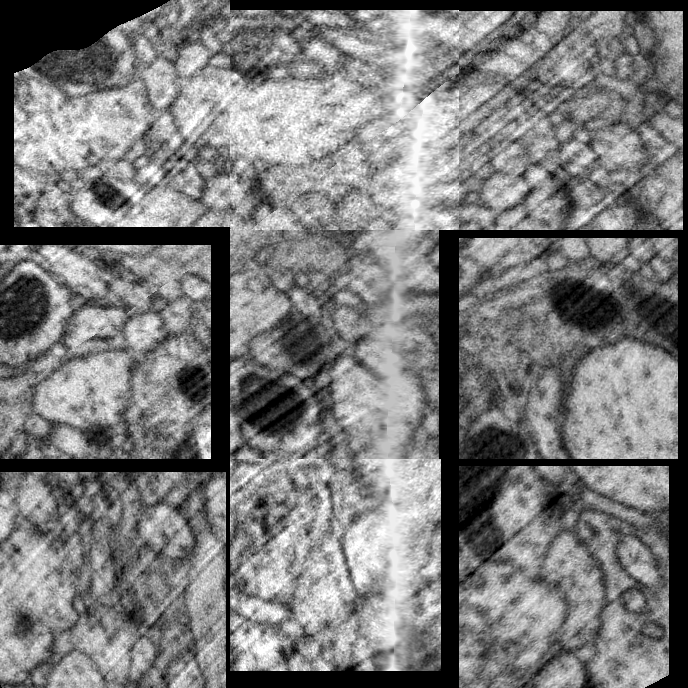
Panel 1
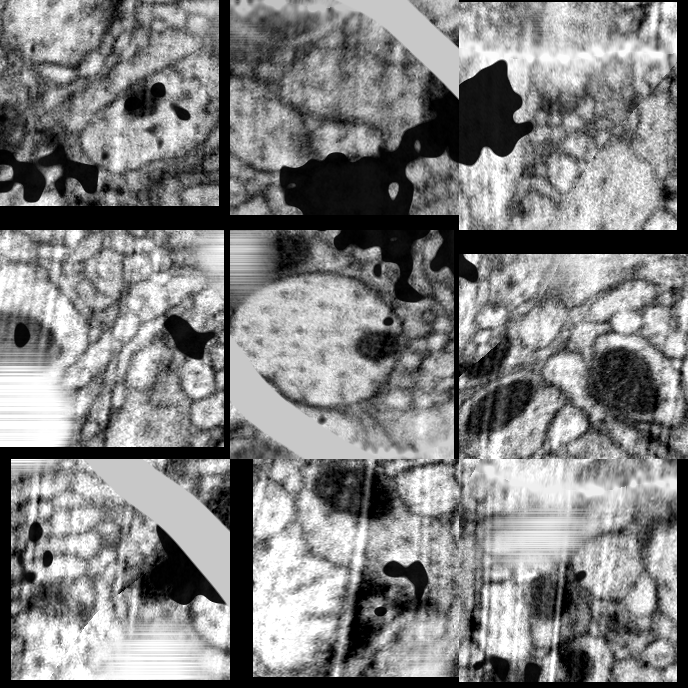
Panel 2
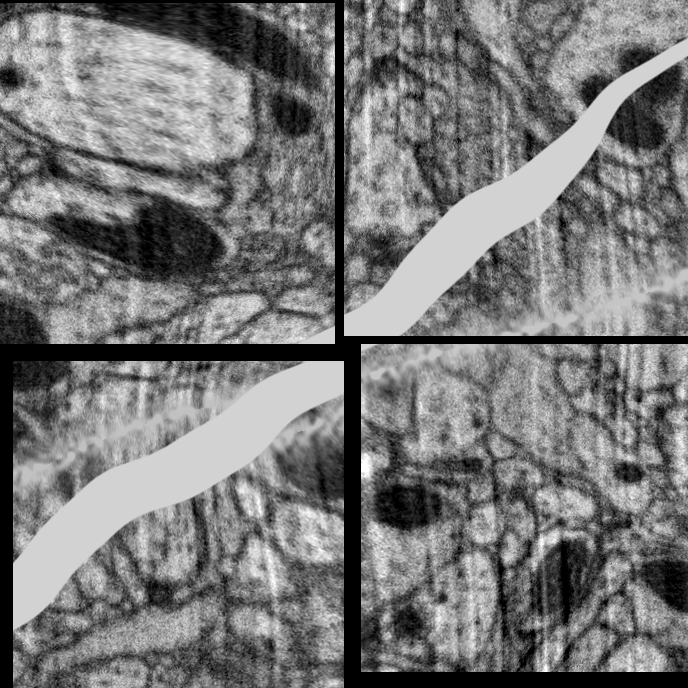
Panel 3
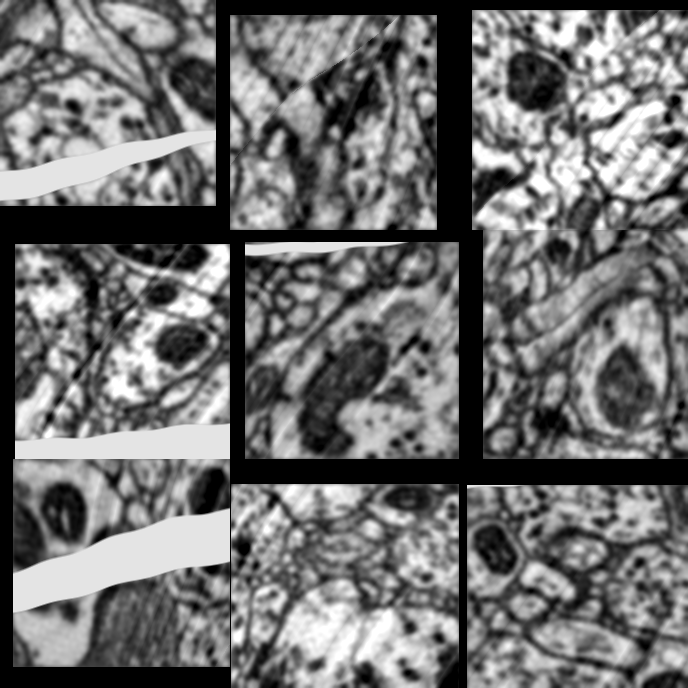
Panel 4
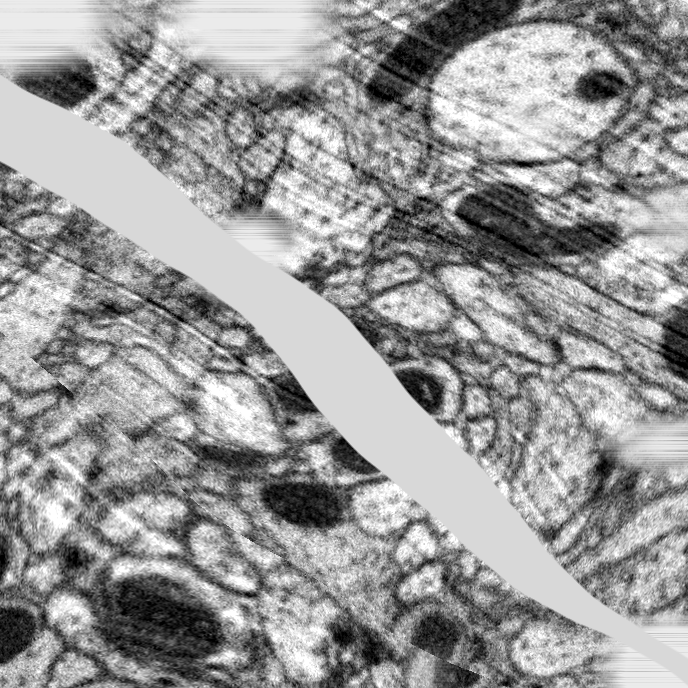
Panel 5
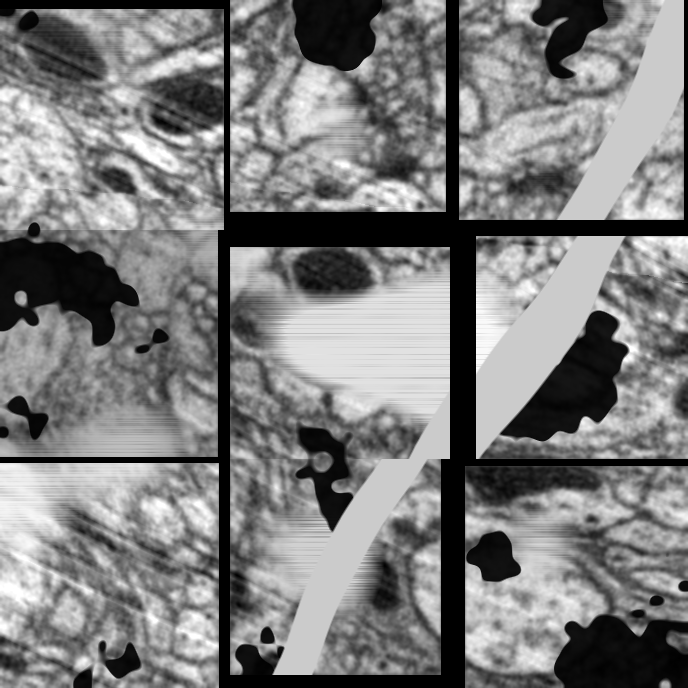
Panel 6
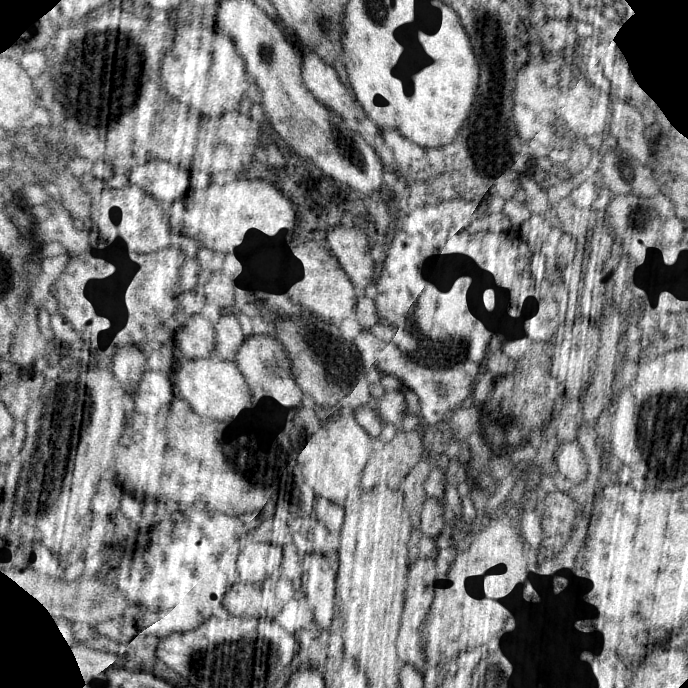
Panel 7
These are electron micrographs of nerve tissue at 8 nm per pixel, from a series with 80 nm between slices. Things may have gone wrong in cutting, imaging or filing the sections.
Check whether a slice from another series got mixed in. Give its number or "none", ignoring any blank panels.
4

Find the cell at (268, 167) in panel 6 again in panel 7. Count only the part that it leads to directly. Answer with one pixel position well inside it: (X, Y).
(257, 561)

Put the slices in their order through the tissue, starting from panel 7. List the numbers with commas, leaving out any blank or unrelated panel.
7, 2, 5, 3, 1, 6

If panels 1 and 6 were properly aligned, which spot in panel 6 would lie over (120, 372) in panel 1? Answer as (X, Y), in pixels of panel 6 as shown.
(302, 130)

